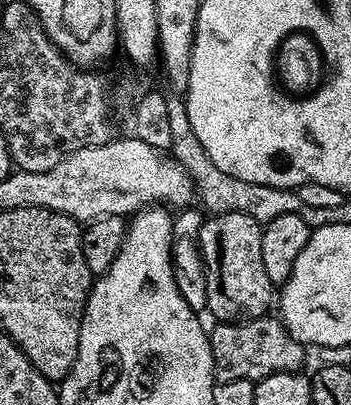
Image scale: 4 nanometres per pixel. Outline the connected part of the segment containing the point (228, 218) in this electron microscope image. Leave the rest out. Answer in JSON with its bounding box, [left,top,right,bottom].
[199,212,273,322]

